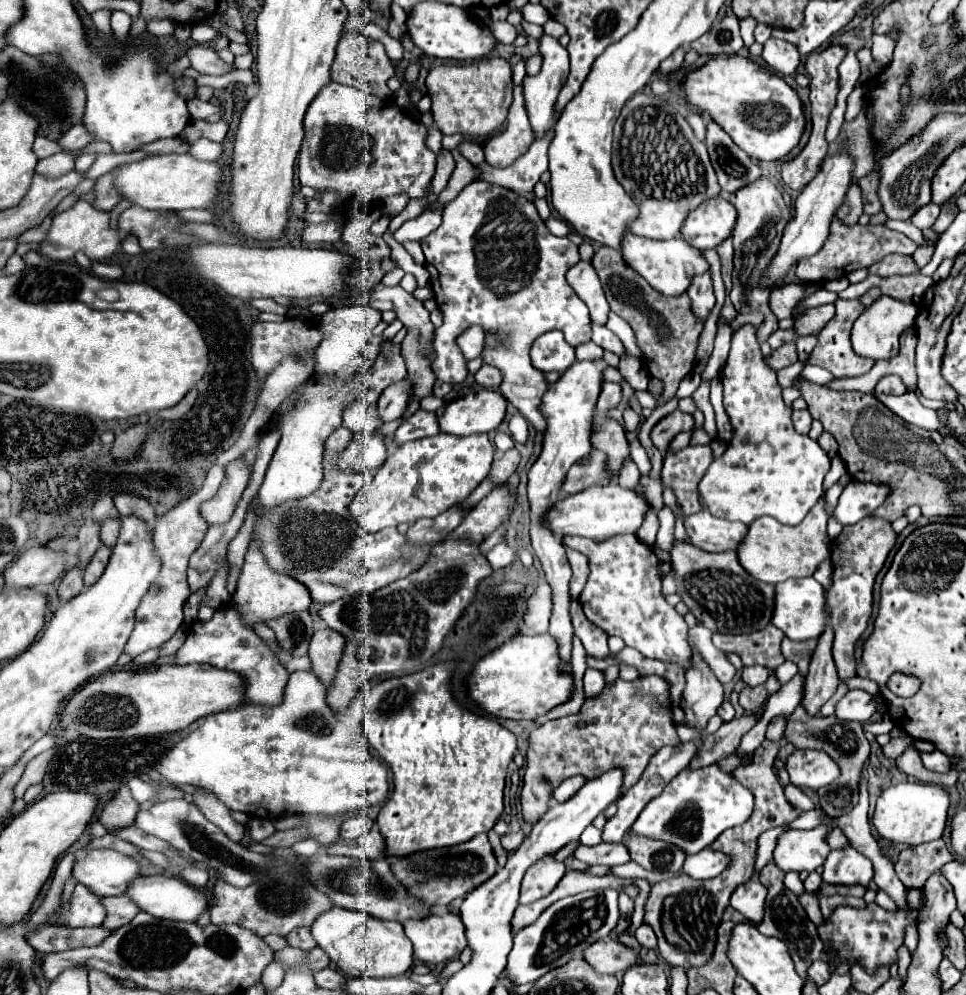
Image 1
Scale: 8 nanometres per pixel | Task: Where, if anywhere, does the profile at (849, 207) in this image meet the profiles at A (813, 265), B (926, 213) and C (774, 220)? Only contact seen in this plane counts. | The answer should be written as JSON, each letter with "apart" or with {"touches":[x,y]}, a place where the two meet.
{"A":{"touches":[845,223]},"B":"apart","C":"apart"}

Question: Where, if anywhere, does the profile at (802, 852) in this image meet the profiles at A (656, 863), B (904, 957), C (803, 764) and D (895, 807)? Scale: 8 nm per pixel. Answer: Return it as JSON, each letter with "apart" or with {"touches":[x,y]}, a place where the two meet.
{"A":"apart","B":"apart","C":"apart","D":"apart"}

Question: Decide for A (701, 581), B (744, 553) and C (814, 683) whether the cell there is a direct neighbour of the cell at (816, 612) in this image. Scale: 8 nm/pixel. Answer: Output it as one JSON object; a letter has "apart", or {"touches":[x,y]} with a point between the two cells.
{"A":{"touches":[773,604]},"B":{"touches":[793,579]},"C":{"touches":[823,630]}}

